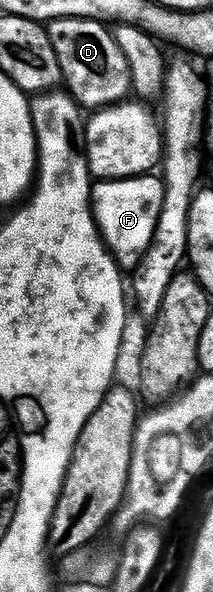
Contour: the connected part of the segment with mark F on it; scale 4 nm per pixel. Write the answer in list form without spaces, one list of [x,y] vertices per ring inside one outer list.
[[[156,176],[124,178],[120,182],[97,181],[92,188],[92,217],[100,229],[100,237],[117,266],[135,271],[154,240],[158,216],[164,203],[164,183]]]

